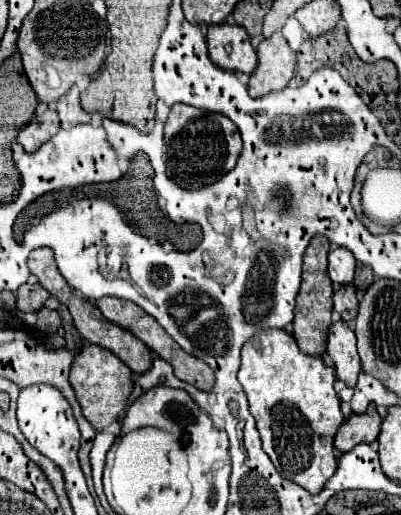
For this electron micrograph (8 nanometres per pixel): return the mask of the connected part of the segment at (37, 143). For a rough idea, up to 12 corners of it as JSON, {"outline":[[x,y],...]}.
{"outline":[[32,120],[20,128],[16,142],[34,152],[48,142],[60,124]]}

